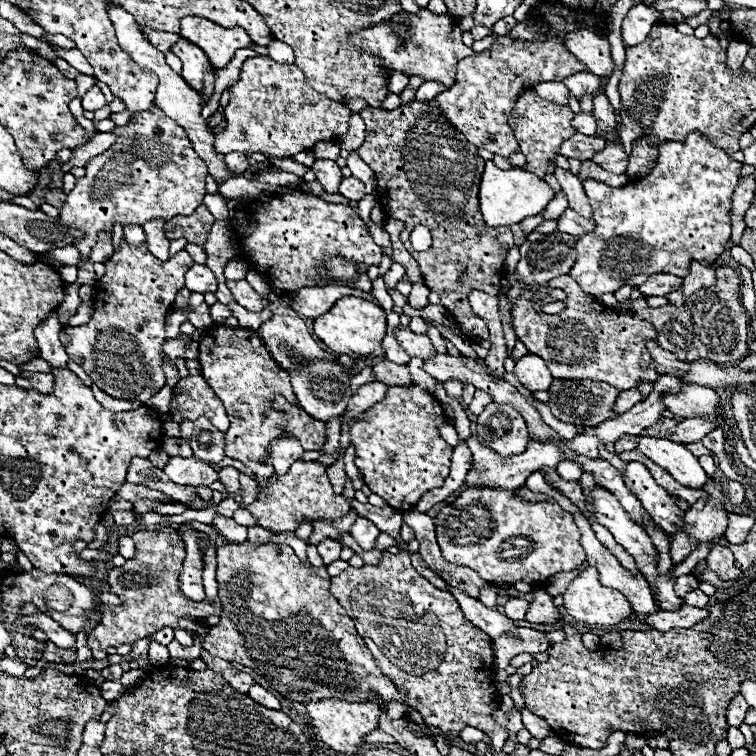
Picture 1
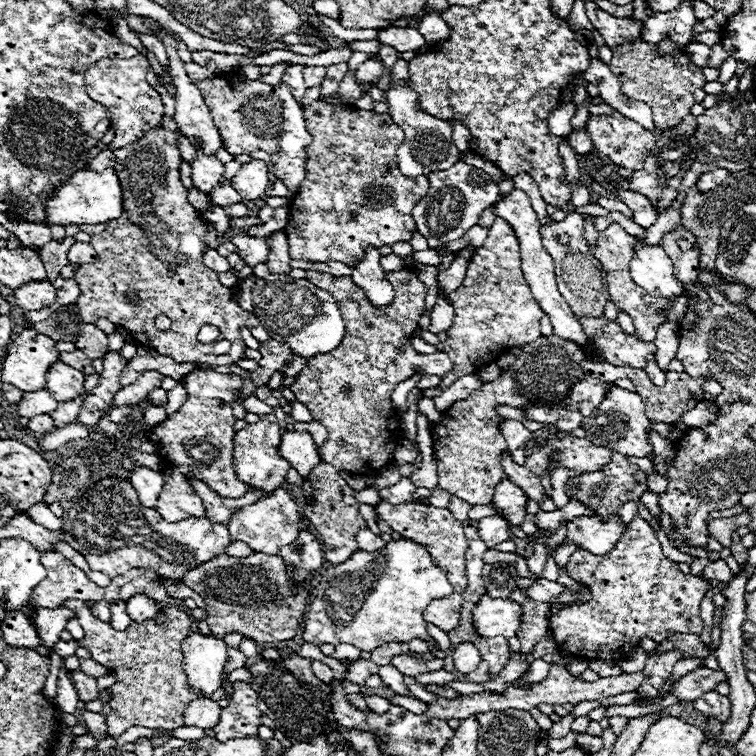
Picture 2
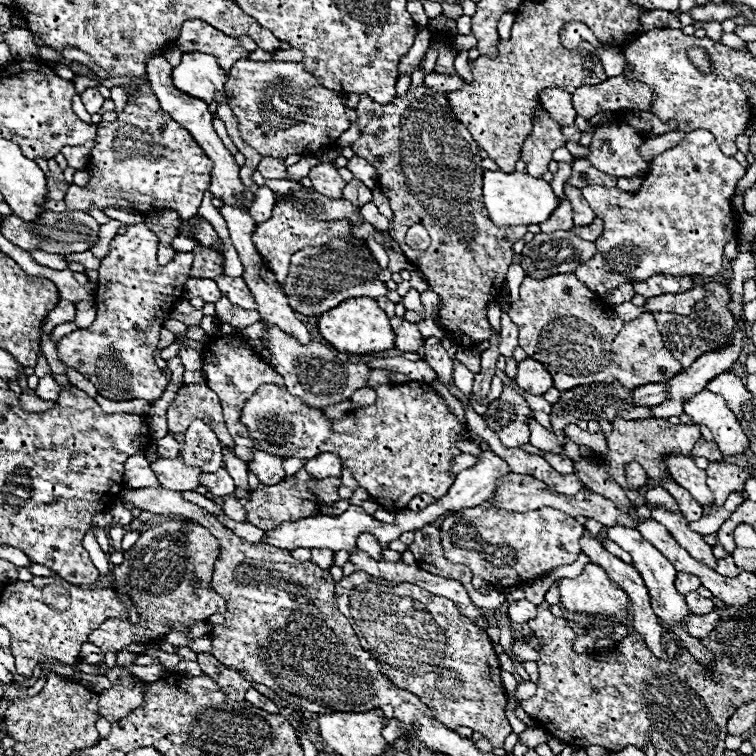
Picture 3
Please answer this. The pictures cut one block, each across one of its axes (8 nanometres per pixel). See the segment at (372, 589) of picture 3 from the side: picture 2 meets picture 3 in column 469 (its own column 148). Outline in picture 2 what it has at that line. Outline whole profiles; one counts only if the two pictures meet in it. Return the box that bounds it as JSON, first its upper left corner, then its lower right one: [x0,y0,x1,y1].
[64,600,198,736]

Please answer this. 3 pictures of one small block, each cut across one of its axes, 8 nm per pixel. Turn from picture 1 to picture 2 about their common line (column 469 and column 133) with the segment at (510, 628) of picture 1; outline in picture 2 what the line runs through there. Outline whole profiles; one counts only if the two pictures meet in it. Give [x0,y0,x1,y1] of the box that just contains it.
[126,594,160,622]

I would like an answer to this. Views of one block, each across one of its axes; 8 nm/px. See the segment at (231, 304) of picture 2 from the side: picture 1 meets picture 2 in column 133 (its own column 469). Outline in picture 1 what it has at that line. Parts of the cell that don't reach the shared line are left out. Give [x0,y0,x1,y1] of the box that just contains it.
[358,100,514,338]

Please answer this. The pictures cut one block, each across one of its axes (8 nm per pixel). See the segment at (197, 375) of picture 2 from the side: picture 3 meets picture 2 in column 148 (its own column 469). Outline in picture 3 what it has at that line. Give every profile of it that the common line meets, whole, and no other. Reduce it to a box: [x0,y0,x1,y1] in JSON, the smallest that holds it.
[240,382,470,512]

